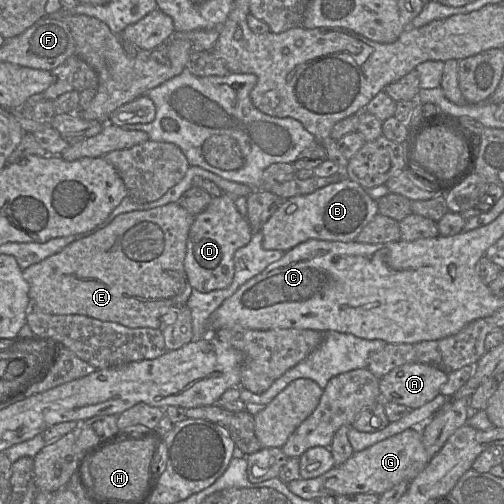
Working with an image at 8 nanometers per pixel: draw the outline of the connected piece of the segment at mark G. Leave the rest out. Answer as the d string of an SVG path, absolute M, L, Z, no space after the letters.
M422 426L411 427L399 434L377 442L362 451L354 451L353 455L346 462L341 465L335 465L332 469L316 478L300 478L297 480L292 480L286 484L293 494L305 500L315 500L316 498L323 496L337 497L341 495L352 495L360 493L372 493L380 496L401 482L411 482L426 468L431 459L432 457L428 456L423 445Z

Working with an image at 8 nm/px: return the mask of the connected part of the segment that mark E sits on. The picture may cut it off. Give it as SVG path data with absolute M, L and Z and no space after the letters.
M178 202L148 210L135 210L117 215L105 227L89 236L70 243L58 253L23 270L23 277L29 285L30 306L32 305L49 314L84 315L101 321L118 323L129 328L159 328L162 316L172 307L186 305L193 290L184 269L184 260L186 256L188 234L194 219L195 217L185 210Z

